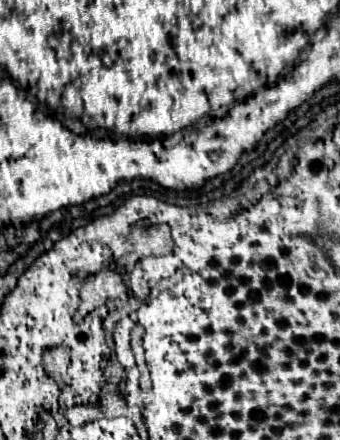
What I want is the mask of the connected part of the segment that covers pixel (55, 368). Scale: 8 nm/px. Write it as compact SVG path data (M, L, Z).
M64 345L44 352L43 363L46 373L50 375L56 383L62 383L62 372L67 371L69 358L70 349Z

